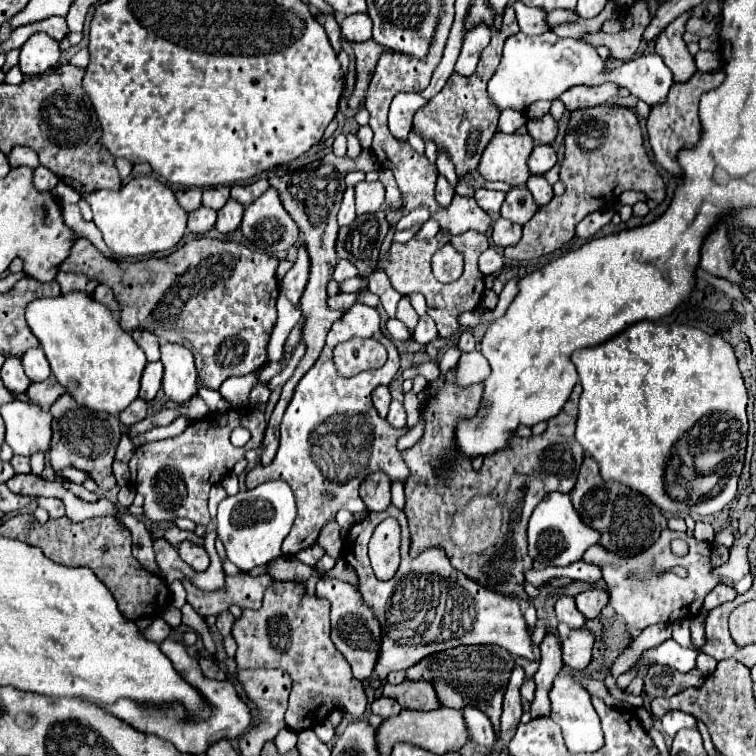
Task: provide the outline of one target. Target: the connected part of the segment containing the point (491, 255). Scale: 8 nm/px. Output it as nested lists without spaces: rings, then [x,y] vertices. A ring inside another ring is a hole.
[[[491,247],[484,251],[478,259],[478,267],[484,276],[498,271],[503,267],[503,257]]]

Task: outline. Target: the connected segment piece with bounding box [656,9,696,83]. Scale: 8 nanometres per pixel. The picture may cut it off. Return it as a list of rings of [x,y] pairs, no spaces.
[[[692,9],[686,11],[684,15],[680,15],[678,19],[674,19],[662,31],[662,35],[658,35],[658,39],[656,39],[656,53],[672,69],[676,83],[686,83],[696,73],[694,57],[688,53],[686,43],[682,39],[682,35],[686,31],[684,25],[690,19],[690,15],[692,15]]]

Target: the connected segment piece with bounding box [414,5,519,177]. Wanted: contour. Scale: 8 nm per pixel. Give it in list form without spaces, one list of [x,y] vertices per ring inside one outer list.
[[[508,5],[506,11],[504,11],[502,27],[500,27],[498,33],[492,35],[490,45],[482,51],[482,57],[480,57],[480,63],[478,63],[474,75],[470,75],[470,77],[452,75],[448,79],[446,87],[436,97],[432,97],[430,103],[426,107],[422,107],[414,117],[420,133],[426,139],[434,139],[438,147],[442,147],[442,149],[446,149],[450,153],[450,157],[452,157],[452,161],[456,165],[458,177],[464,177],[468,171],[474,171],[478,167],[482,151],[486,149],[486,143],[497,132],[498,118],[501,111],[490,103],[490,99],[486,97],[486,85],[488,85],[490,77],[496,73],[496,69],[498,69],[504,41],[510,35],[518,33],[518,31],[516,13]]]

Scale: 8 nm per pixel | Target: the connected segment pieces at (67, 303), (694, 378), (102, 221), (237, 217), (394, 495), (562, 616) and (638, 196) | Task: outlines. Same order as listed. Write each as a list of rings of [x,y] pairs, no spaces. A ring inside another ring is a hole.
[[[72,291],[58,297],[34,299],[26,305],[26,323],[46,353],[42,355],[42,349],[34,347],[20,357],[32,381],[48,379],[50,373],[54,373],[78,405],[110,415],[118,415],[138,397],[146,355],[134,343],[132,335],[120,327],[118,317],[88,293]]]
[[[640,321],[634,323],[632,327],[628,327],[626,331],[618,333],[616,337],[608,339],[602,345],[596,347],[588,347],[588,349],[580,349],[576,353],[572,353],[572,363],[580,375],[580,383],[582,383],[582,395],[580,395],[580,413],[578,413],[578,421],[576,421],[576,441],[584,447],[584,451],[596,459],[602,477],[604,479],[618,479],[620,483],[630,485],[634,491],[640,491],[642,495],[646,495],[656,507],[660,507],[666,513],[674,513],[674,515],[712,515],[724,509],[724,505],[728,505],[734,495],[736,495],[736,485],[742,473],[742,465],[744,465],[744,453],[746,453],[746,433],[748,433],[748,419],[746,419],[746,403],[748,403],[748,393],[744,387],[744,379],[740,375],[736,357],[732,347],[718,335],[708,335],[702,329],[696,327],[688,327],[688,325],[660,325],[660,323],[652,323],[652,321]],[[702,453],[724,453],[724,455],[732,455],[730,461],[722,461],[718,465],[714,465],[710,471],[690,471],[690,457],[698,457]]]
[[[144,175],[134,177],[118,191],[92,191],[82,195],[94,213],[94,225],[100,229],[104,243],[122,259],[144,257],[176,247],[186,231],[186,211],[178,205],[172,189],[158,179]]]
[[[228,199],[228,203],[218,211],[218,219],[216,219],[216,229],[220,233],[230,233],[234,229],[240,227],[240,221],[242,221],[242,205],[234,199]]]
[[[395,480],[391,484],[391,504],[398,509],[405,505],[404,485],[401,481]]]
[[[560,597],[556,601],[556,617],[560,623],[566,623],[572,629],[580,629],[584,625],[584,617],[580,615],[580,611],[576,609],[574,597]]]
[[[626,191],[626,193],[622,193],[620,199],[618,199],[618,207],[620,207],[620,205],[634,205],[634,203],[638,203],[638,201],[648,201],[648,197],[646,197],[644,193],[638,193],[638,191]]]

